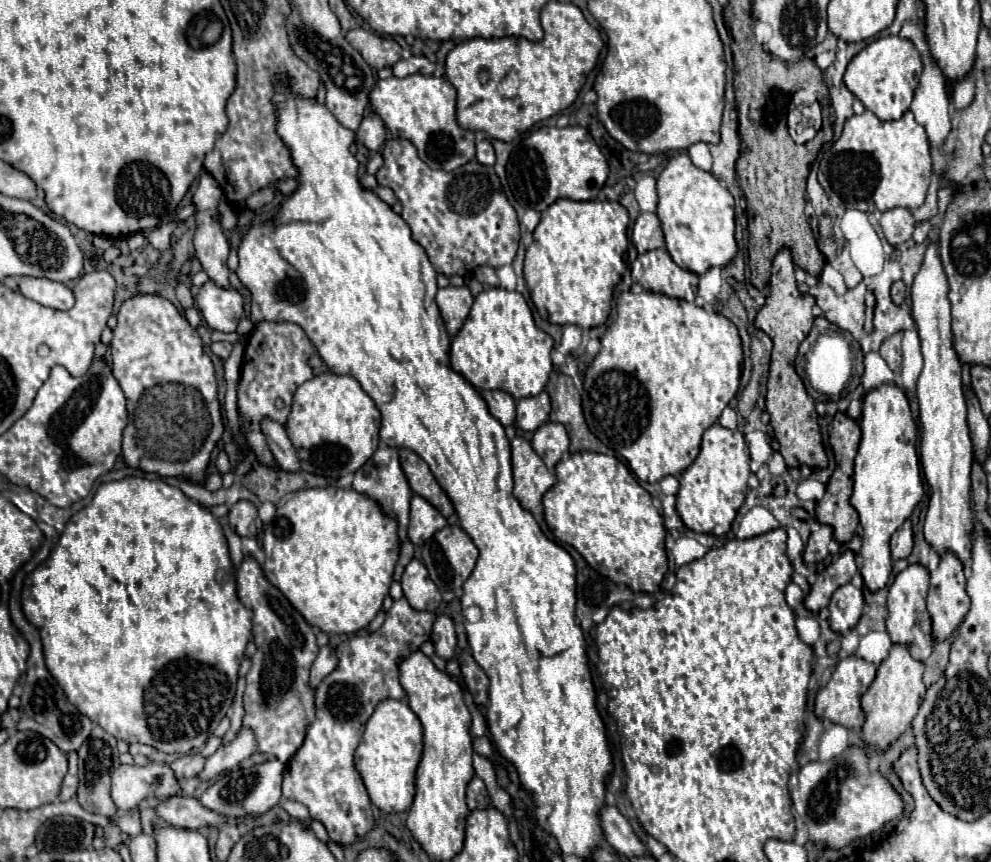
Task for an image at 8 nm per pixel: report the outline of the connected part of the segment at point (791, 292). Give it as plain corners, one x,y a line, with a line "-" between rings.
780,250
772,262
772,278
770,278
770,294
766,304
754,318
754,326
770,336
774,342
772,364
768,376
768,392
766,392
766,412
770,414
770,426
774,428
774,438
780,444
778,452
784,456
788,468
810,466
810,468
826,468
828,458
822,446
818,414
814,410
814,400
808,396
802,378
794,370
794,358
800,342
808,336
814,324
814,298
810,294
800,294
794,280
794,264
788,250

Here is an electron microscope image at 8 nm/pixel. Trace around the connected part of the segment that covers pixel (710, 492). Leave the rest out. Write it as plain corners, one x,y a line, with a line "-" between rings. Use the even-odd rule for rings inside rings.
718,422
704,432
700,454
692,466
680,474
680,490
676,494
676,510
690,530
714,536
722,536
730,530
736,512
748,494
748,462
750,450
742,432
728,430

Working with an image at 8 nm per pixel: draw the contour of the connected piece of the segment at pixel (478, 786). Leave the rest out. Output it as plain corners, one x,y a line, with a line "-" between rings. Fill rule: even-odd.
474,776
468,784
468,790
466,790
466,802
468,802
468,808
470,810
476,810
476,808
486,808
488,806
488,796
486,796
486,786
484,782

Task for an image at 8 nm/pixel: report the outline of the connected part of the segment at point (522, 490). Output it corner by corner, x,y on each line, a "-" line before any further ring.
516,436
512,440
512,472
514,472
514,496
522,508
534,516
542,514
542,496
556,482
556,476
548,472
532,444

